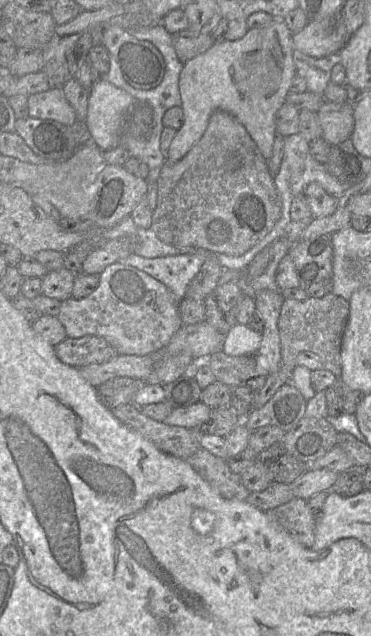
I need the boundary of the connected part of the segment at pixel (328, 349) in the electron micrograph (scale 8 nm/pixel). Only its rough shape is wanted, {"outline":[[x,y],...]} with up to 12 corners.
{"outline":[[332,292],[285,299],[281,363],[258,391],[263,407],[291,382],[299,353],[342,374],[349,302]]}

